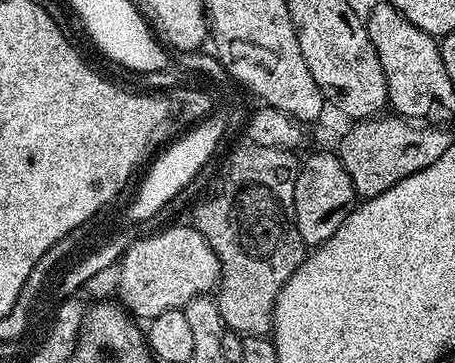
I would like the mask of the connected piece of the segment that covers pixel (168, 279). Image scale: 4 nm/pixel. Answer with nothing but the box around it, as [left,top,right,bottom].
[118,225,219,321]

